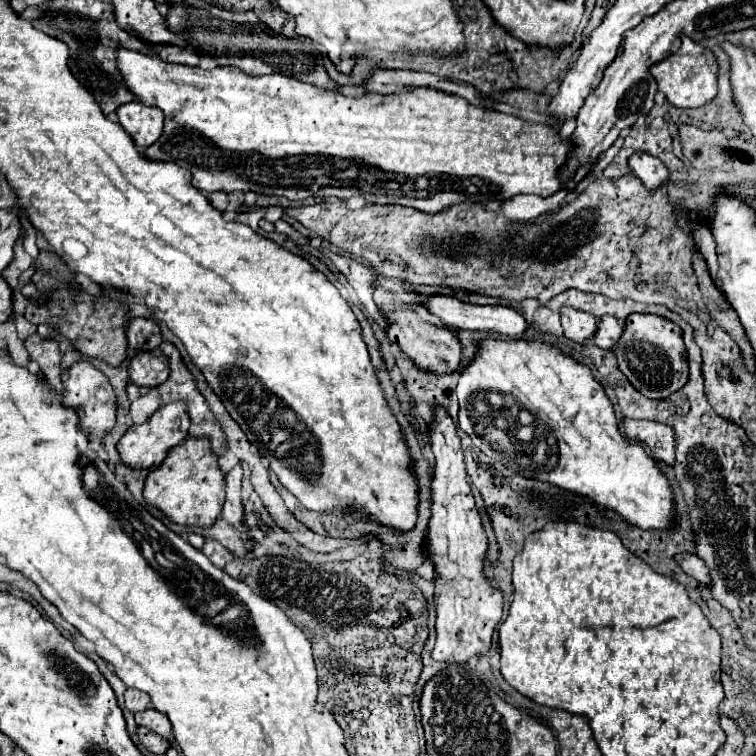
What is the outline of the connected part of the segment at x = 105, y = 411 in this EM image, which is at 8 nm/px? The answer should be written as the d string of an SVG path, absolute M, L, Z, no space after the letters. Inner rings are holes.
M78 361L70 367L64 387L66 387L64 403L66 403L66 407L76 409L76 413L80 417L80 427L98 437L104 437L116 423L116 395L114 395L114 389L112 389L108 377L102 371L98 371L94 365L90 365L86 361Z

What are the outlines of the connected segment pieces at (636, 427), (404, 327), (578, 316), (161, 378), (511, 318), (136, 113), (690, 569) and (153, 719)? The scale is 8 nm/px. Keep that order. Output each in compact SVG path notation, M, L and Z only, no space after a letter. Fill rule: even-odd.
M626 419L624 431L628 441L640 441L646 447L666 447L666 463L674 463L674 431L666 423Z
M376 283L376 291L374 291L374 303L386 313L386 335L392 343L398 343L398 347L422 369L426 371L432 371L432 373L438 373L438 375L444 375L444 373L452 373L452 371L458 371L460 365L460 355L462 355L462 345L458 341L458 337L446 329L446 327L440 327L440 333L434 333L438 325L434 323L428 323L424 319L420 319L420 315L410 307L406 305L404 301L400 301L398 297L394 297L392 293L384 291L378 283Z
M560 307L560 321L564 335L578 343L590 339L596 331L596 319L588 313L576 311L574 307Z
M140 351L130 361L130 381L140 387L158 387L168 379L168 375L168 359L162 353L154 353L154 367L148 351Z
M451 291L451 293L439 294L432 293L427 294L427 301L424 303L424 307L434 315L434 317L438 317L446 327L458 327L458 329L470 329L470 331L498 331L500 335L504 335L504 337L520 337L522 335L522 331L528 327L528 323L526 323L526 319L520 315L520 313L516 313L514 309L510 309L510 307L502 307L502 305L472 305L472 303L464 303L459 296L456 295L456 292L461 291Z
M140 101L124 103L116 111L120 125L132 137L138 147L150 147L158 141L164 127L164 115L156 107L148 107Z
M680 553L680 555L676 555L676 561L684 569L684 573L694 577L698 583L704 583L706 587L710 587L710 583L712 583L710 571L708 571L708 567L704 565L704 561L700 557L690 555L690 553Z
M148 707L146 711L136 713L136 715L134 715L134 719L136 719L136 725L148 727L150 731L154 731L154 733L158 733L158 735L162 735L162 737L170 739L170 743L172 743L172 745L176 745L176 743L174 743L174 737L172 737L170 721L168 721L168 717L166 717L164 713L156 711L154 707Z

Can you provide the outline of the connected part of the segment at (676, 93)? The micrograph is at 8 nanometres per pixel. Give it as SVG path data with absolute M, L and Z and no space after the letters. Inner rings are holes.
M684 37L682 47L676 53L650 67L650 73L656 77L658 89L666 95L668 103L672 103L674 107L702 107L718 95L718 63L712 53L710 65L708 55L710 53L702 45Z

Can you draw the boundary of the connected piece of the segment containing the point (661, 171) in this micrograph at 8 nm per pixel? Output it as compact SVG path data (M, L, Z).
M634 153L630 157L630 169L632 173L644 183L644 187L648 187L650 191L656 191L656 187L660 187L662 183L668 181L668 169L662 167L662 161L658 157L652 157L648 153Z

